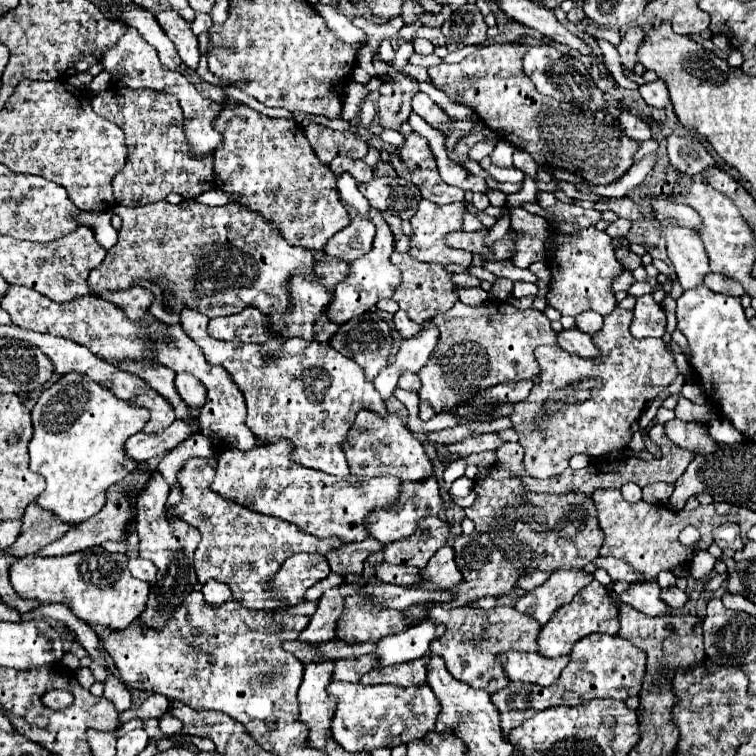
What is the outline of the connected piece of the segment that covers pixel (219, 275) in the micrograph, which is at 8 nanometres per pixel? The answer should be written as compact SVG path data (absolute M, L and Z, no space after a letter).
M160 200L138 208L126 208L116 204L112 212L122 218L122 228L118 232L116 246L108 250L102 264L96 266L88 276L88 288L94 294L102 294L106 290L128 290L132 286L138 286L138 280L164 282L168 284L168 292L164 290L164 296L172 314L182 314L184 308L190 308L208 318L216 318L234 314L244 306L258 306L264 314L272 316L286 314L290 310L288 284L292 282L296 272L300 272L302 278L308 282L322 282L322 278L314 274L316 258L312 250L286 244L272 222L266 222L262 216L242 206L206 206L196 200L182 200L180 204L170 204L166 200Z

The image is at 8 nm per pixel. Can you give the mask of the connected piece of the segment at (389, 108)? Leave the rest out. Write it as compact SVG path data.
M398 88L398 94L386 98L382 96L378 100L378 112L380 112L380 124L384 128L392 128L398 130L400 122L408 118L408 114L412 112L410 106L412 100L412 90L408 92L408 88Z

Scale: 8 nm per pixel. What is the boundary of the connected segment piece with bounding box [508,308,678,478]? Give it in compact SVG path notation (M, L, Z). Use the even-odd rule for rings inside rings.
M616 308L604 316L604 326L592 336L594 344L602 348L602 362L586 362L584 358L566 354L560 346L538 346L536 360L542 370L542 380L528 394L526 400L514 404L514 412L508 416L512 430L516 430L518 444L524 448L522 466L526 474L534 478L548 478L564 472L574 454L604 456L612 452L622 452L630 444L630 426L638 422L648 402L664 388L672 384L678 376L674 356L664 348L660 338L634 338L630 334L632 310Z

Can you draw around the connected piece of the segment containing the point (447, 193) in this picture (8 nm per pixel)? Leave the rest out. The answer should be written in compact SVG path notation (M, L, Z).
M420 134L406 136L406 144L400 146L400 166L396 168L396 174L414 182L422 198L436 202L436 204L450 204L456 200L464 200L464 194L460 188L448 186L442 182L436 160L432 160L428 140Z

